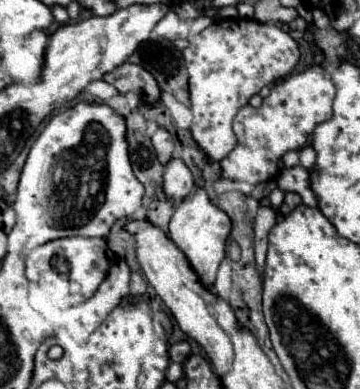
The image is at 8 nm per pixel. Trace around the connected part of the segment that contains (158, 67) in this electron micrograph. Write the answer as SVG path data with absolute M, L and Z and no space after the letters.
M151 40L145 42L135 54L129 56L129 62L147 68L159 82L159 86L173 94L179 102L189 106L187 90L187 72L181 50L177 50L169 40Z

